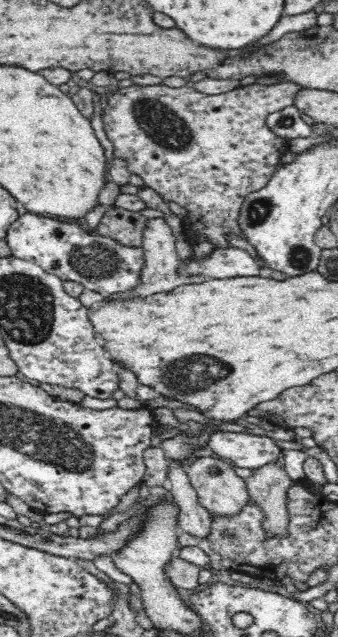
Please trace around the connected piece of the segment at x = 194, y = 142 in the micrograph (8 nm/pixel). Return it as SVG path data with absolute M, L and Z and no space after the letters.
M293 83L243 84L235 90L207 96L190 84L182 88L168 88L163 84L133 85L110 95L104 107L104 130L113 141L116 158L127 161L129 172L141 176L144 184L155 189L163 200L184 208L188 214L182 219L182 224L199 224L199 228L187 228L187 238L191 242L205 238L214 249L223 250L234 247L229 241L231 236L246 240L238 222L244 198L268 183L280 164L282 154L288 152L289 141L273 134L264 123L264 118L291 105L294 94L301 89L303 87Z

